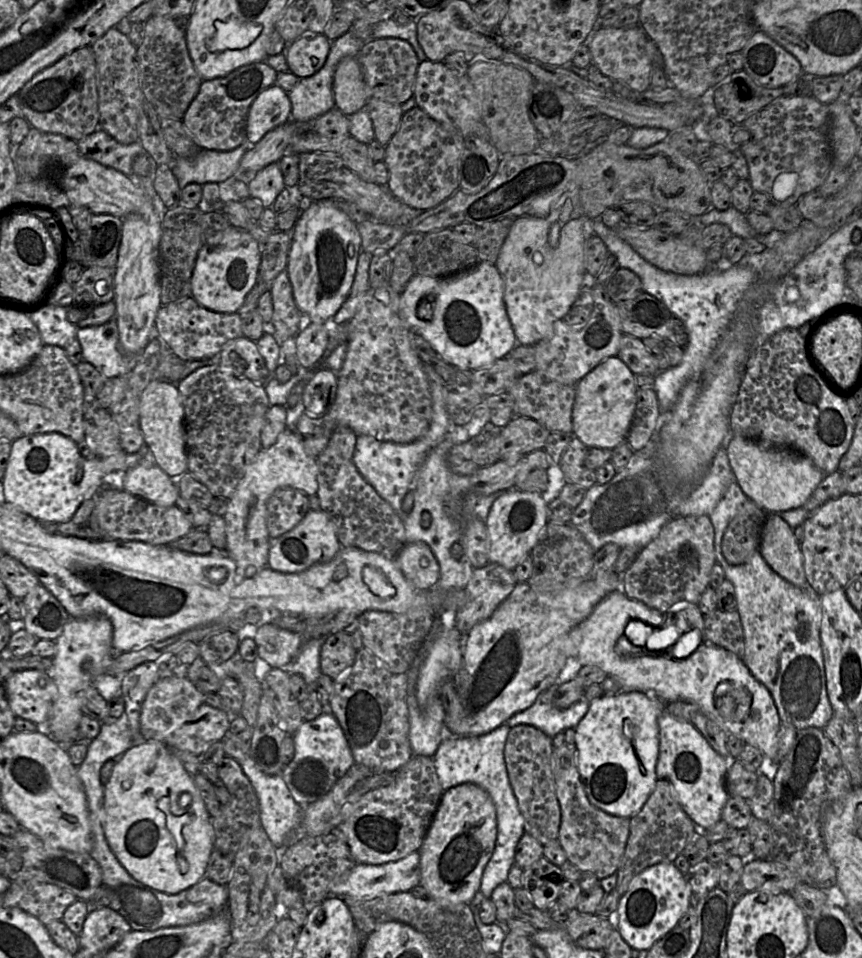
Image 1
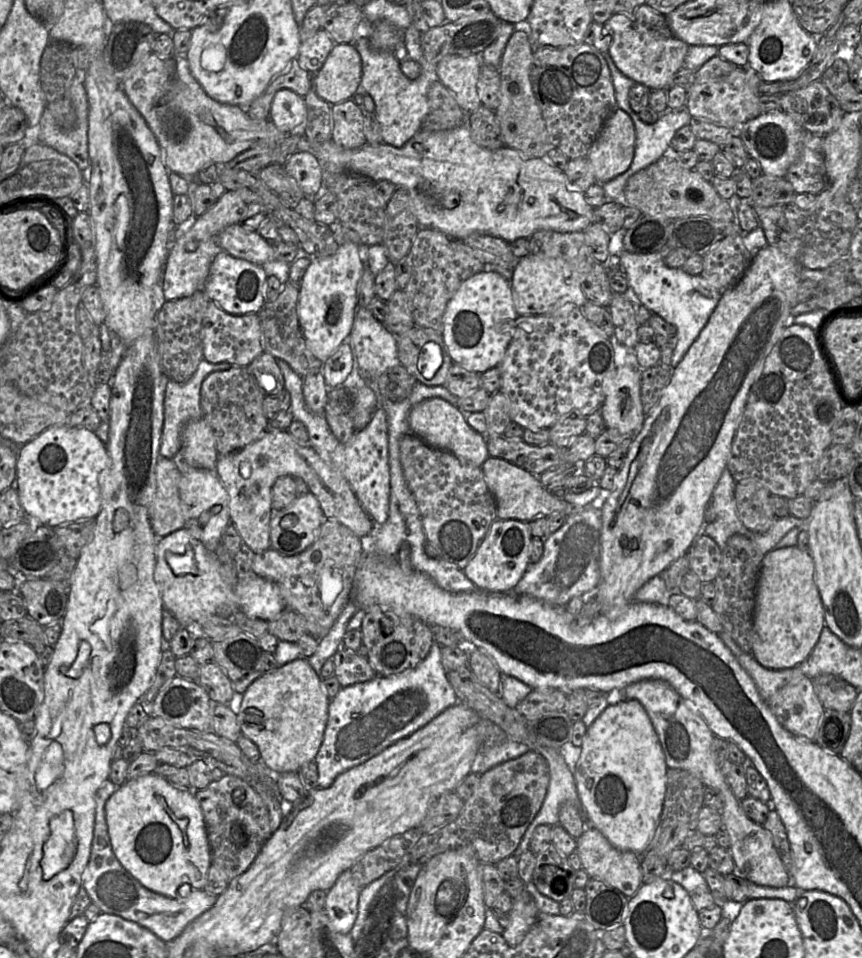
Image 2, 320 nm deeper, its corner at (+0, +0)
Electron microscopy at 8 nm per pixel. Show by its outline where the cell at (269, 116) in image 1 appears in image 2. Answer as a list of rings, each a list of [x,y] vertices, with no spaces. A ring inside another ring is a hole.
[[[290,89],[278,90],[271,102],[269,119],[283,133],[298,133],[303,136],[303,125],[307,119],[304,97]]]

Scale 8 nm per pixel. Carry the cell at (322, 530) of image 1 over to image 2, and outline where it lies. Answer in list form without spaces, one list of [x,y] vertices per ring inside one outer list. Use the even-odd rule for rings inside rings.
[[[311,492],[299,495],[287,508],[272,511],[271,548],[286,556],[303,552],[314,543],[324,521],[315,495]]]

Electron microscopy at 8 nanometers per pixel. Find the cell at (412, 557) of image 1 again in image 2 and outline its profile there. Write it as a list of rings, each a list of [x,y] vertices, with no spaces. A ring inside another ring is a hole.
[[[496,519],[479,544],[474,556],[463,569],[466,577],[482,591],[510,592],[529,565],[532,534],[528,522]]]

